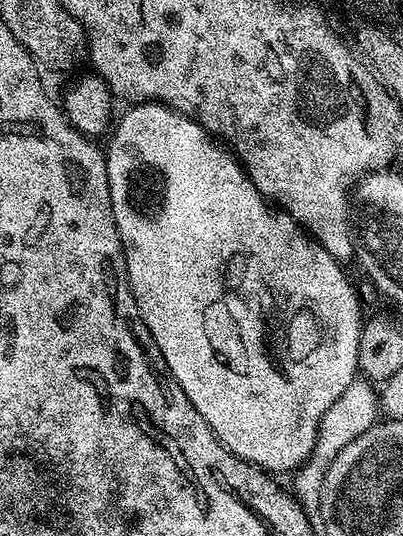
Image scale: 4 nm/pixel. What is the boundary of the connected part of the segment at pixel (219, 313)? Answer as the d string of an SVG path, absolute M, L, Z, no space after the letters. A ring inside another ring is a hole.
M141 102L132 105L130 109L120 120L111 143L105 146L105 157L113 220L123 241L123 255L127 257L127 279L141 320L149 328L169 372L177 384L181 384L181 392L189 396L189 404L201 412L205 424L209 424L226 450L275 476L280 476L286 470L295 472L314 452L319 425L325 412L333 407L333 402L359 374L359 345L365 314L359 311L359 298L343 271L346 269L336 258L329 256L329 252L325 252L325 248L321 248L321 244L303 227L268 202L252 184L251 177L242 165L218 141L212 140L198 122L159 102Z

